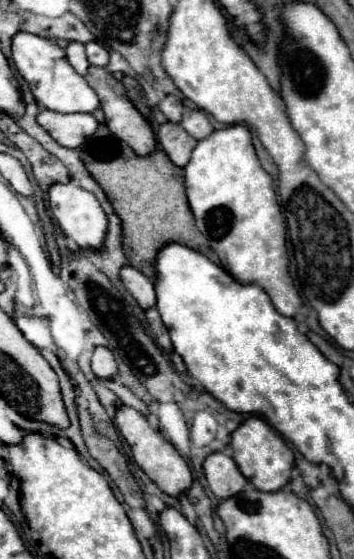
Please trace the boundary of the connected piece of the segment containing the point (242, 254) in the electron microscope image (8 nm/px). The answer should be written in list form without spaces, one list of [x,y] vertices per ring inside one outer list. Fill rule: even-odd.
[[[226,126],[200,140],[184,172],[196,226],[210,240],[222,266],[238,282],[262,286],[280,314],[294,316],[300,308],[300,294],[288,274],[286,222],[274,192],[274,180],[260,166],[248,126]]]

